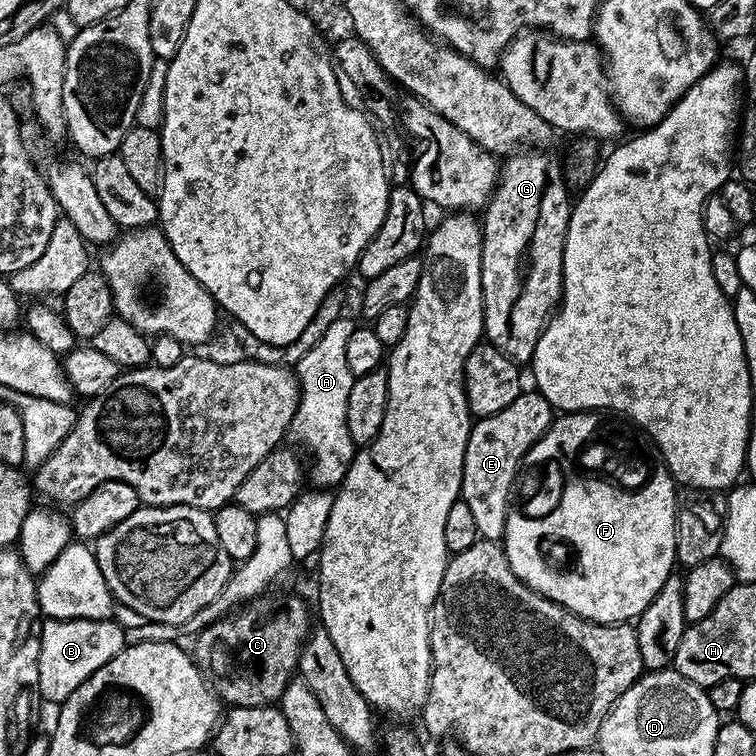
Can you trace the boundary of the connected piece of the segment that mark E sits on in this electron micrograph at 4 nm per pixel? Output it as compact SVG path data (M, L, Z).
M535 390L521 391L518 398L514 398L514 402L510 402L510 406L506 406L506 410L498 410L498 414L490 414L489 416L481 416L475 421L470 430L470 438L466 442L466 458L462 462L462 486L460 487L460 499L466 502L466 506L470 506L471 512L474 514L474 522L478 525L478 537L485 540L503 541L504 531L506 530L506 518L508 517L508 506L510 497L514 492L514 485L518 479L520 463L525 454L530 450L530 446L534 446L534 442L538 442L538 438L542 438L542 434L550 427L554 419L554 409L551 402Z

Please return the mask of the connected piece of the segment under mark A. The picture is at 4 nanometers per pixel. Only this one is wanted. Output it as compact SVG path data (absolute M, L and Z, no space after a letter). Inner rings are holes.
M348 316L336 319L322 340L294 366L300 386L300 402L290 432L310 450L312 466L308 468L308 478L309 481L311 478L311 485L317 489L332 490L339 487L356 453L356 445L346 425L346 402L355 380L347 365L346 345L355 327L355 321L348 319Z

